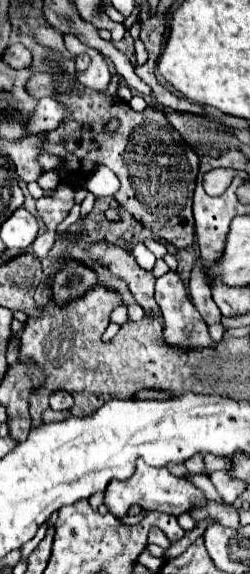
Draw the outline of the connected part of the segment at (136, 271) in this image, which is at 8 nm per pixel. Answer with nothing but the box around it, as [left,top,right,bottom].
[87,241,159,313]

